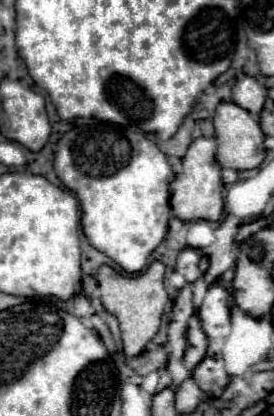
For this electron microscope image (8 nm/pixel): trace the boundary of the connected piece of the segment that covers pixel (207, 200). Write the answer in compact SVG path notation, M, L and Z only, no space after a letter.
M214 138L194 140L186 156L182 158L182 166L184 166L182 172L170 184L172 214L184 222L190 222L190 220L218 222L224 212L224 200L222 200L224 182L220 178L220 166L216 162L216 140Z

